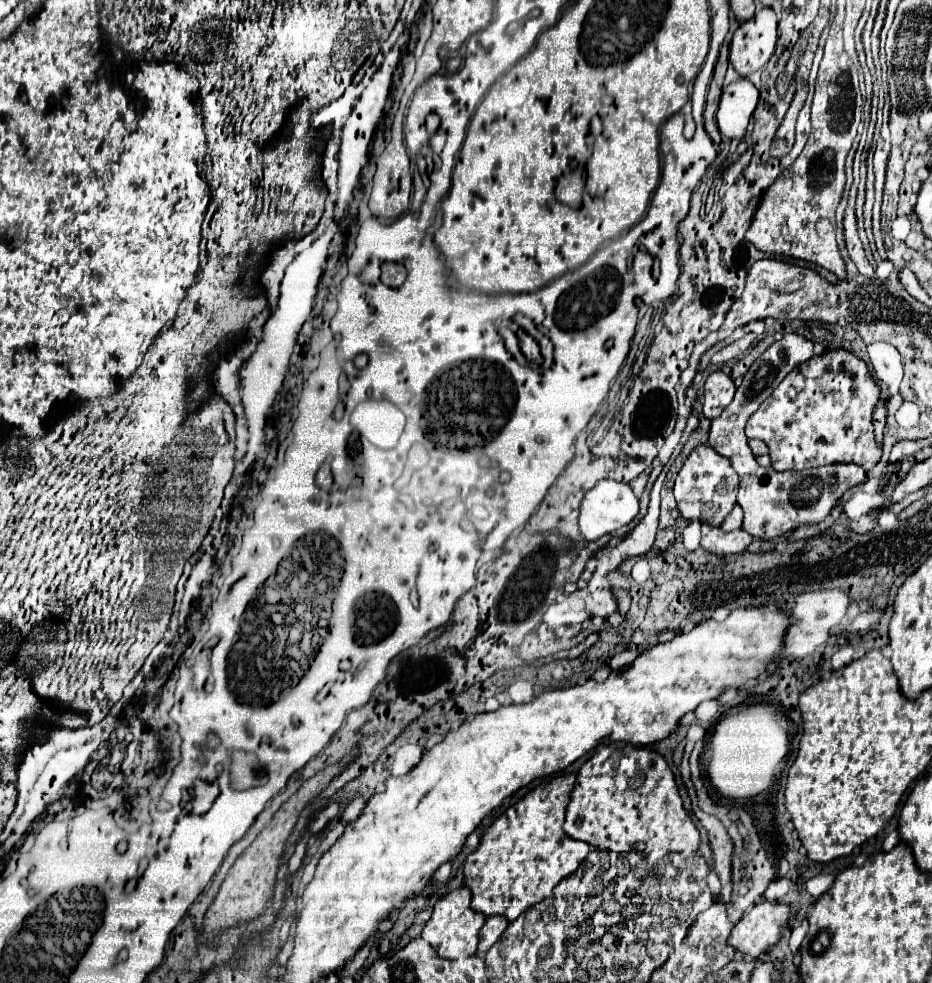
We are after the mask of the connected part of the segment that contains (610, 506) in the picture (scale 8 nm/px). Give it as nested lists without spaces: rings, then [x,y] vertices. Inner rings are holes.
[[[598,481],[580,505],[580,533],[586,541],[596,541],[626,527],[636,515],[638,499],[628,483]]]

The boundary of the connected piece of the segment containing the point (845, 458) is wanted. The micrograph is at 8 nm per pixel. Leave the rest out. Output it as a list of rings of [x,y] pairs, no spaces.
[[[830,349],[806,363],[796,365],[782,383],[772,391],[772,395],[756,409],[756,413],[746,423],[748,439],[762,439],[772,457],[772,467],[776,471],[802,471],[834,463],[856,463],[870,471],[882,455],[874,441],[872,431],[872,411],[880,399],[880,387],[874,381],[868,365],[846,349]]]

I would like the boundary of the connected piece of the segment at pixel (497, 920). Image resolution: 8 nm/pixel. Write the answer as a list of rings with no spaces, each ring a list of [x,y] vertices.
[[[496,915],[496,917],[488,917],[486,923],[484,923],[484,927],[480,929],[478,951],[488,951],[488,949],[500,939],[500,935],[506,931],[508,923],[510,923],[510,921],[508,921],[506,917],[500,917],[500,915]]]

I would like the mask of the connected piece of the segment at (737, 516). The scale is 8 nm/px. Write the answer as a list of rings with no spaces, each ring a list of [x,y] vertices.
[[[736,505],[734,507],[734,511],[728,515],[728,519],[722,523],[722,529],[724,531],[732,531],[732,529],[740,529],[742,527],[742,507],[740,505]]]

